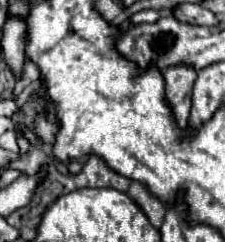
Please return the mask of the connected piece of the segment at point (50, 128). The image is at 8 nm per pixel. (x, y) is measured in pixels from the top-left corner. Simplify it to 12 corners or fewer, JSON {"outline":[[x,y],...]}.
{"outline":[[44,114],[36,116],[36,134],[54,144],[58,122],[48,122]]}

